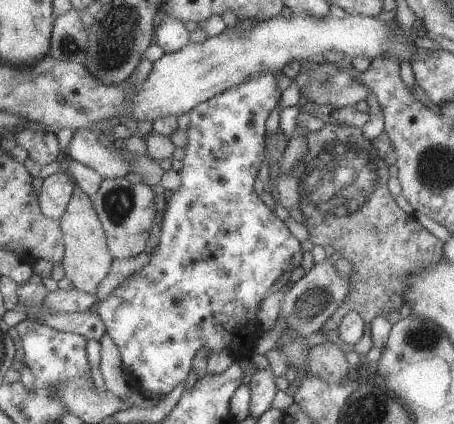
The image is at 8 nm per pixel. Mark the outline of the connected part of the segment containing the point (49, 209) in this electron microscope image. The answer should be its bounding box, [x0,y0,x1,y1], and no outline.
[39,166,77,221]

